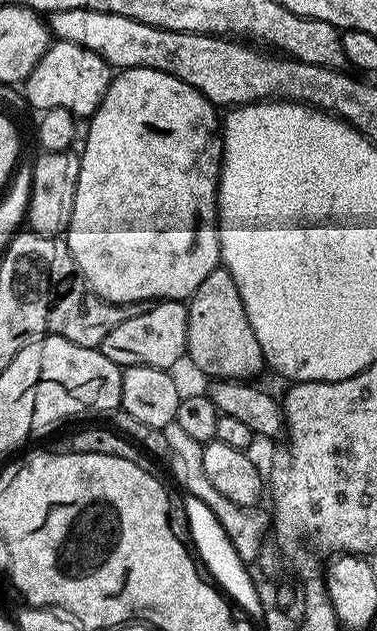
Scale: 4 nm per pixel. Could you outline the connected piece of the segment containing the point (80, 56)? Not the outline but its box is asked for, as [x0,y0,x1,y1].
[22,42,114,117]

